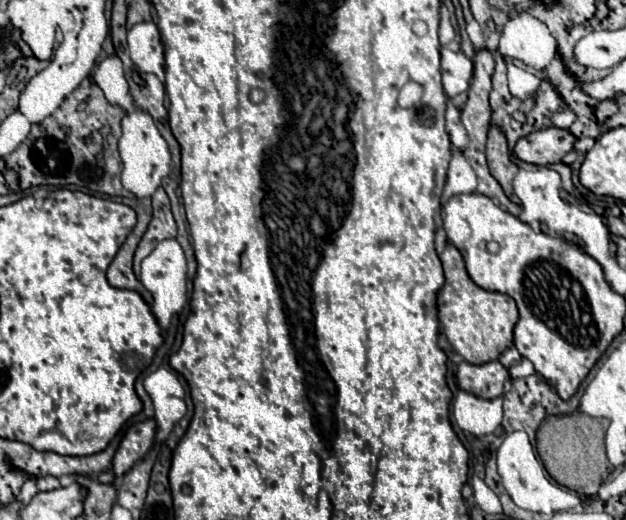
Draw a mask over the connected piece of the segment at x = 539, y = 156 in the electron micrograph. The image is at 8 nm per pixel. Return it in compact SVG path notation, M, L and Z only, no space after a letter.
M542 128L538 132L532 132L524 138L520 138L514 146L514 154L528 164L536 166L548 166L562 160L564 154L572 150L572 144L576 138L570 134L570 130L560 128Z

